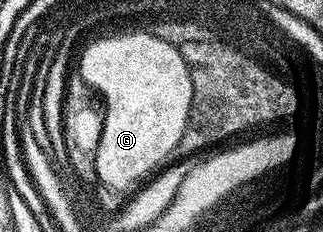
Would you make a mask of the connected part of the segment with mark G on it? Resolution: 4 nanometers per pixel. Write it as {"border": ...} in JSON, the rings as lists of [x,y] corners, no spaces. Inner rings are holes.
{"border":[[[135,29],[130,39],[114,39],[107,34],[88,44],[76,68],[87,86],[99,91],[106,102],[103,133],[92,156],[97,182],[110,179],[114,191],[137,188],[177,152],[180,137],[186,132],[192,105],[189,65],[168,41]]]}

